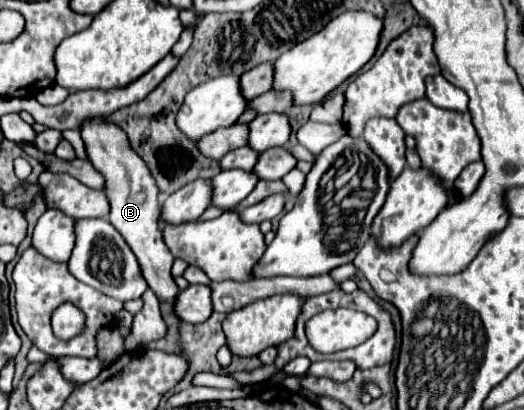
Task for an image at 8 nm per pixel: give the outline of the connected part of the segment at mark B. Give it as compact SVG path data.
M90 118L80 126L80 136L86 144L88 160L100 170L106 178L106 196L110 200L110 224L126 238L126 244L132 248L134 256L138 258L142 276L146 278L150 290L156 294L160 302L174 304L178 296L178 286L170 274L174 256L166 248L162 240L162 232L158 226L160 218L160 204L158 204L158 188L148 174L148 166L142 158L128 146L128 136L116 124L104 118Z

